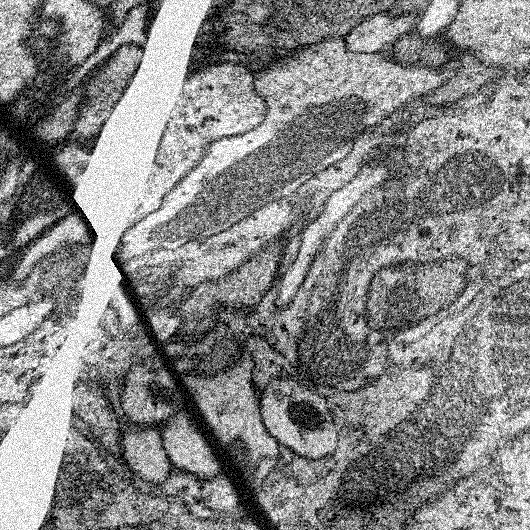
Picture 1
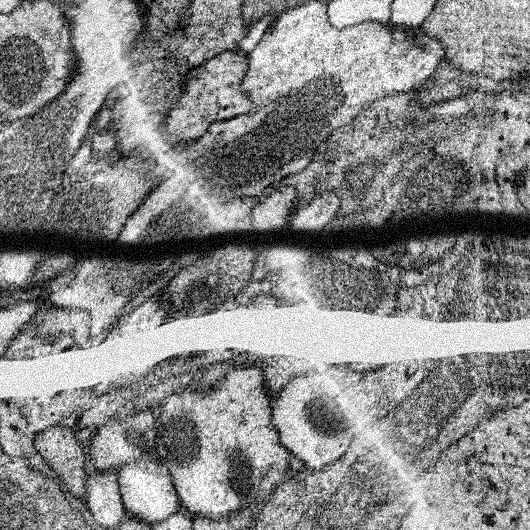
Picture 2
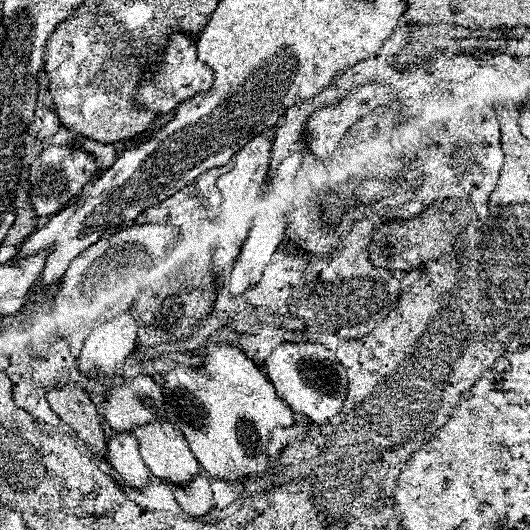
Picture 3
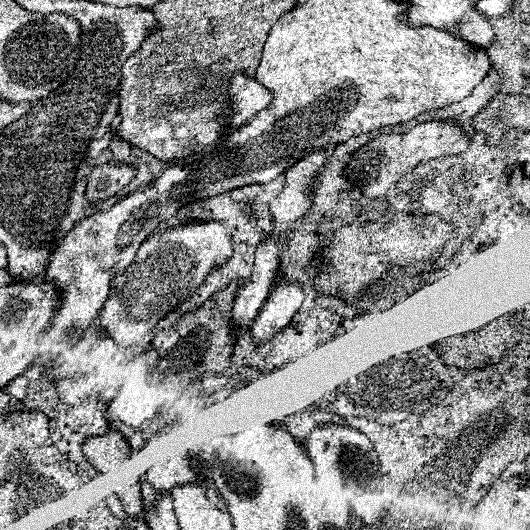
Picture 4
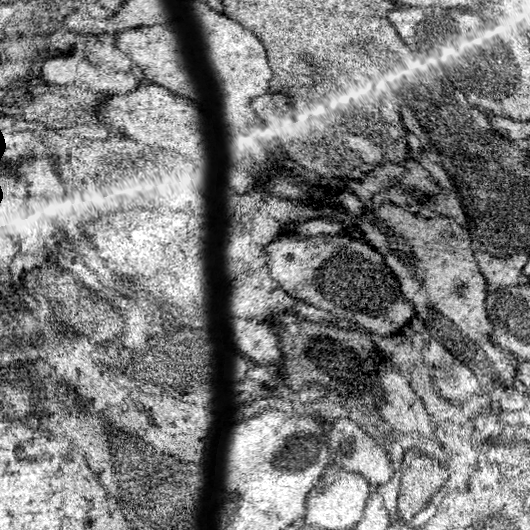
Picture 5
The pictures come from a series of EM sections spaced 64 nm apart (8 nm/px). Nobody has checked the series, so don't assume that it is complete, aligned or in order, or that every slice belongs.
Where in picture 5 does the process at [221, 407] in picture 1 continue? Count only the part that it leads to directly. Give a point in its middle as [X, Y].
[245, 470]

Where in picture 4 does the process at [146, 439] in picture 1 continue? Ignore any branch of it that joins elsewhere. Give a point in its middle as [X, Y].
[166, 529]

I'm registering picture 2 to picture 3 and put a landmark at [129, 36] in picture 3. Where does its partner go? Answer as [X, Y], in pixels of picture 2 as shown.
[179, 63]

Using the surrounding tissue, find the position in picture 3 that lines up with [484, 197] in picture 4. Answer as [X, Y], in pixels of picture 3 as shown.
[451, 137]

